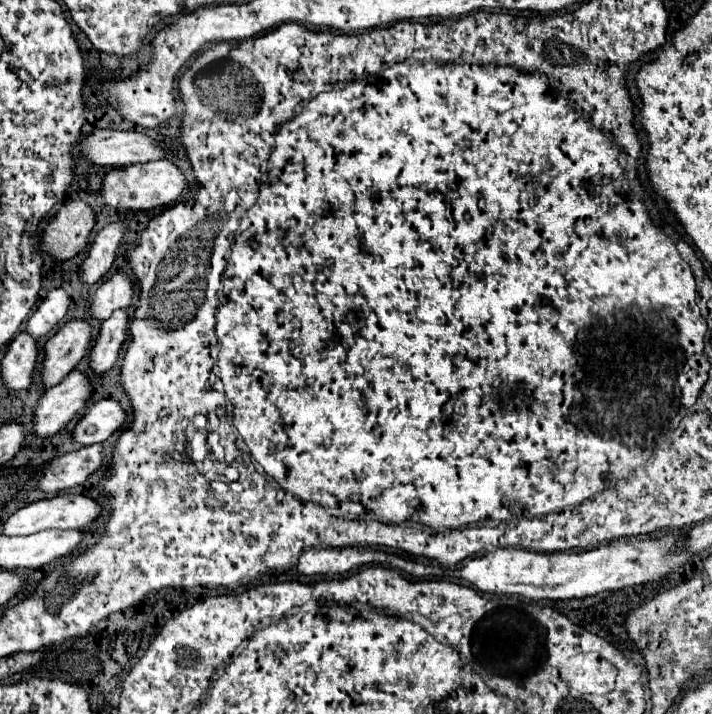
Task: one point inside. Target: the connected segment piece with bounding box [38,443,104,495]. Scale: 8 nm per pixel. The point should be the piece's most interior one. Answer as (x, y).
(73, 469)

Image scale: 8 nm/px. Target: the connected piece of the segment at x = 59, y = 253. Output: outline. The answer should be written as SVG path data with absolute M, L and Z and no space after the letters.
M68 201L42 233L42 251L54 259L72 259L84 251L90 231L96 225L96 213L84 201Z

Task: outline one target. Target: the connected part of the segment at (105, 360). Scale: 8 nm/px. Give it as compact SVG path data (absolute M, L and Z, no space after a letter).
M118 309L102 323L90 363L96 373L106 373L116 363L124 343L128 341L128 321L128 309Z

